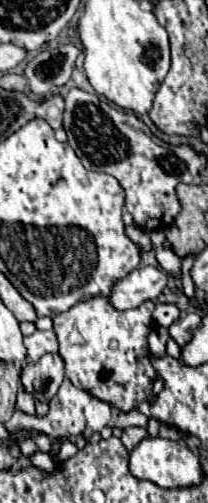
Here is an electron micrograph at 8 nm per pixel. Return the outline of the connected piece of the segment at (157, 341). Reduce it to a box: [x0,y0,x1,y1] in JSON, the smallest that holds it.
[148,327,170,357]

